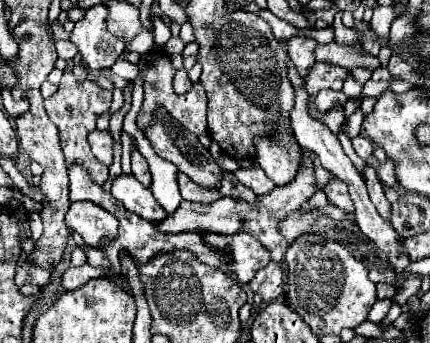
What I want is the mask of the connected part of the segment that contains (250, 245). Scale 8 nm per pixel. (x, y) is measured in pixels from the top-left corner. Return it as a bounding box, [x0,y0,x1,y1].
[205,232,271,284]

